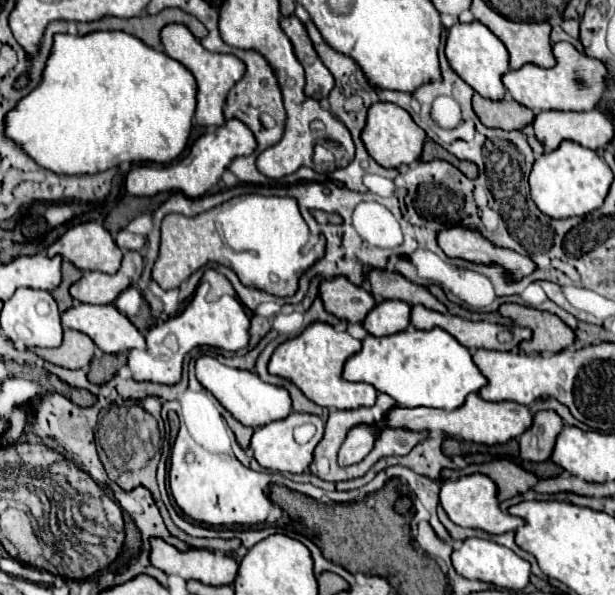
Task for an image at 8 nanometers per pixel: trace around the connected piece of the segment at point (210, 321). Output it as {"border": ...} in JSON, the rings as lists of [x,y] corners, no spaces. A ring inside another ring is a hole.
{"border":[[[201,282],[195,290],[193,300],[183,312],[157,324],[147,334],[145,350],[131,350],[127,356],[127,366],[135,380],[139,382],[159,382],[159,384],[177,384],[181,380],[183,358],[195,346],[215,346],[221,350],[241,350],[249,342],[249,316],[245,314],[241,302],[235,296],[219,296],[217,300],[207,300],[209,282]]]}

